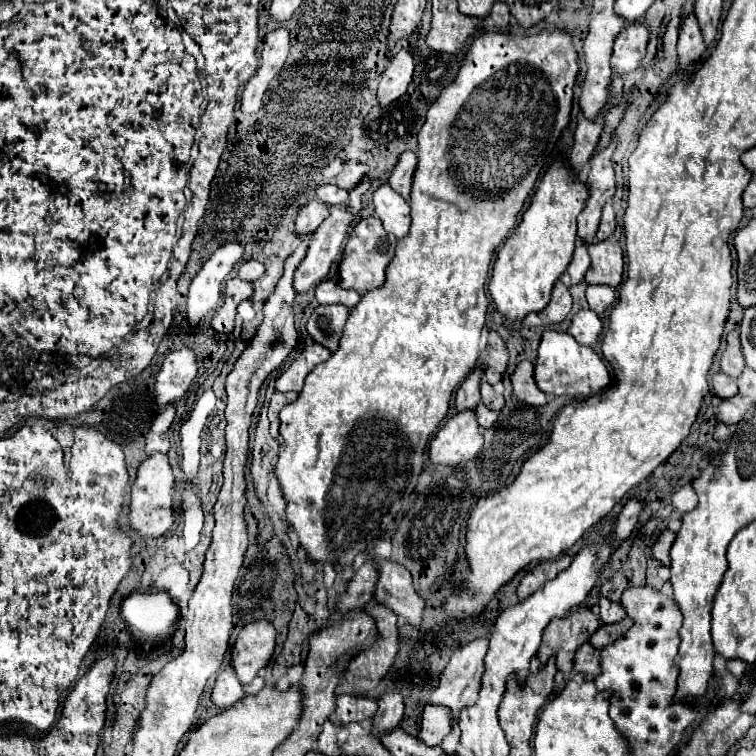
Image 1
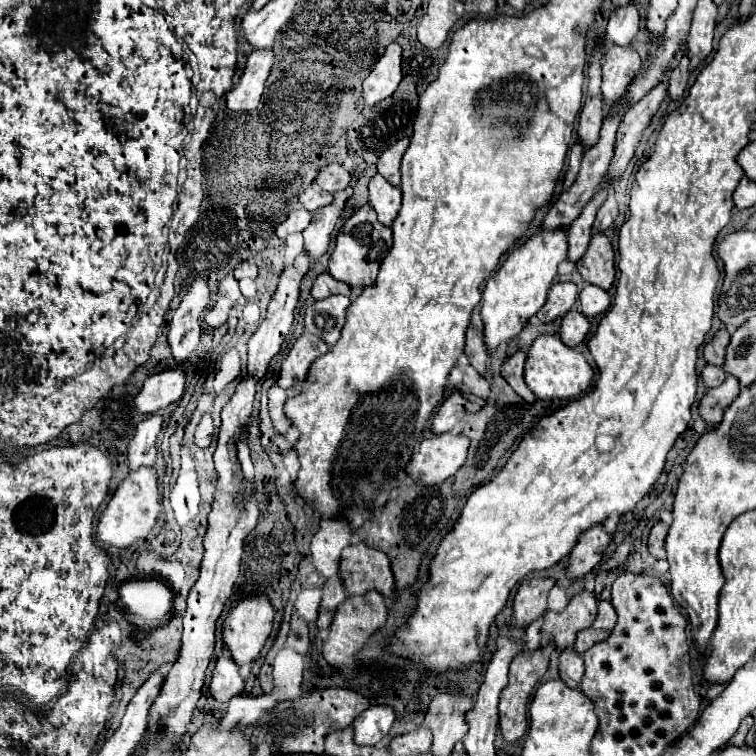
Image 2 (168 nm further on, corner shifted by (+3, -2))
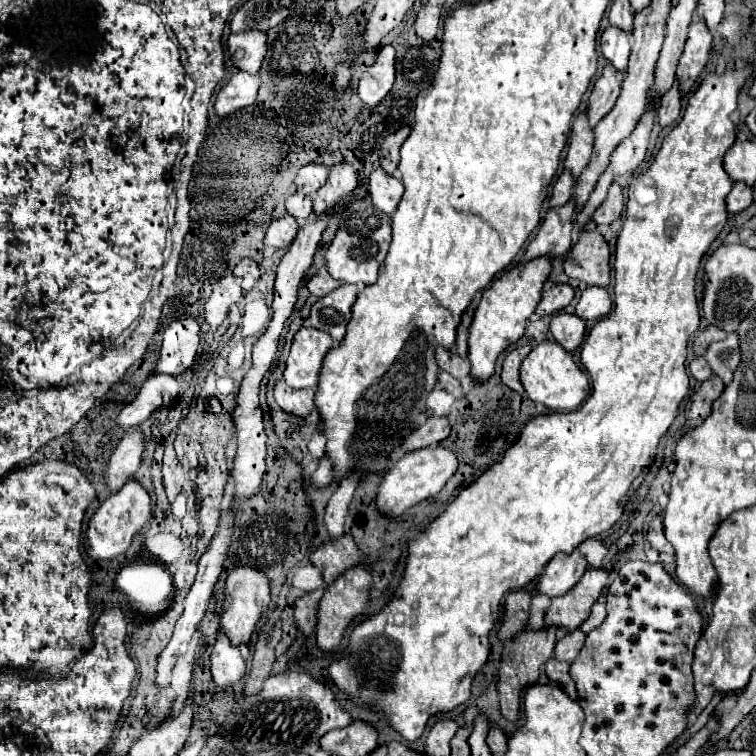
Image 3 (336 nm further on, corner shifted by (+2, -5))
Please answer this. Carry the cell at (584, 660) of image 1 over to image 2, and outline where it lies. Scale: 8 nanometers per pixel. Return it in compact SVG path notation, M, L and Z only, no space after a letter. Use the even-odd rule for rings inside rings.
M565 649L559 655L559 679L567 687L575 689L575 687L581 685L583 673L585 673L585 665L583 665L581 655L577 655L573 649Z

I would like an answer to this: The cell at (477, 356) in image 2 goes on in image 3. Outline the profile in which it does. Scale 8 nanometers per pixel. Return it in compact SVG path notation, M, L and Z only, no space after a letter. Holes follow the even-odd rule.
M480 292L472 298L470 306L466 308L464 316L462 316L462 322L458 326L458 332L456 332L456 352L462 356L462 358L468 358L468 328L472 324L472 318L474 318L474 310L476 306L480 304Z

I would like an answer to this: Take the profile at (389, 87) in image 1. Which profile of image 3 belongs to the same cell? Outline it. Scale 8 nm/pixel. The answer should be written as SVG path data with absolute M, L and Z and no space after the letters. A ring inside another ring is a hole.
M390 44L380 48L374 66L370 66L362 74L358 84L358 96L364 104L376 106L392 90L392 84L396 78L394 64L396 64L396 50Z

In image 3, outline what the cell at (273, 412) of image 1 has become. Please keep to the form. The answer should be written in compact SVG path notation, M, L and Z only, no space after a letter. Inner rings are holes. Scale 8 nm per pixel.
M280 380L274 386L274 400L284 412L304 418L314 408L314 390L312 388L292 390L288 388L288 384L284 384L284 380Z

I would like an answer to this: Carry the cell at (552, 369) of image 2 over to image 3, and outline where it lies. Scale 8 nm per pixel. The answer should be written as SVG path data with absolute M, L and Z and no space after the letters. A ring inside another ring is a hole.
M554 340L540 342L522 362L520 382L530 400L536 404L544 404L550 410L574 410L578 408L590 394L586 372L574 362L570 352L564 352L560 344Z

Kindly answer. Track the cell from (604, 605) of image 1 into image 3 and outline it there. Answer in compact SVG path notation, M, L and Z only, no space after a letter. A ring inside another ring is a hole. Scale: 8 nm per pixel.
M596 602L596 604L592 606L592 610L590 610L590 618L580 626L580 630L588 634L588 632L592 632L594 628L598 628L604 620L606 620L606 606L604 606L602 602Z

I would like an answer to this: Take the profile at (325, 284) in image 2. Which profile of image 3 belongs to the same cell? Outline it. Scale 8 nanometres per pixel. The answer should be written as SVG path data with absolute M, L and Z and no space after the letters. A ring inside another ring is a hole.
M322 266L322 268L316 272L316 276L308 282L308 290L310 290L310 294L314 294L314 296L318 296L318 298L330 294L330 292L336 290L338 286L340 286L340 282L334 280L334 278L328 274L326 266Z

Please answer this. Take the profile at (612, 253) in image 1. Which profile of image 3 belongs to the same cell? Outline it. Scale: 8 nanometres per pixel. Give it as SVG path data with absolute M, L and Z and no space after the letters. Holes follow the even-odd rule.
M596 230L582 232L578 236L578 240L572 244L572 254L564 260L564 272L572 280L580 280L588 286L606 288L610 284L610 248L608 248L604 236Z

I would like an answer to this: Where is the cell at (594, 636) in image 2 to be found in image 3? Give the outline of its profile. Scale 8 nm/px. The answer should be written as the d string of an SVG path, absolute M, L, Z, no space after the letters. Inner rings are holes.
M576 630L576 632L566 634L566 636L556 644L554 658L556 658L556 660L574 662L576 656L578 656L578 652L580 652L582 646L584 646L584 640L586 640L586 634L584 634L582 630Z

